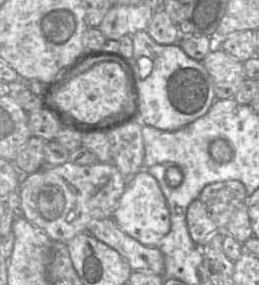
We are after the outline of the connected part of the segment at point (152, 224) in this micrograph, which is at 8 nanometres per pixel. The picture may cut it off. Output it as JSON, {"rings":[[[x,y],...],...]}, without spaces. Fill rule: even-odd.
{"rings":[[[141,169],[128,178],[112,218],[121,230],[148,247],[158,247],[158,243],[171,227],[170,211],[164,194],[156,178],[146,169]]]}

